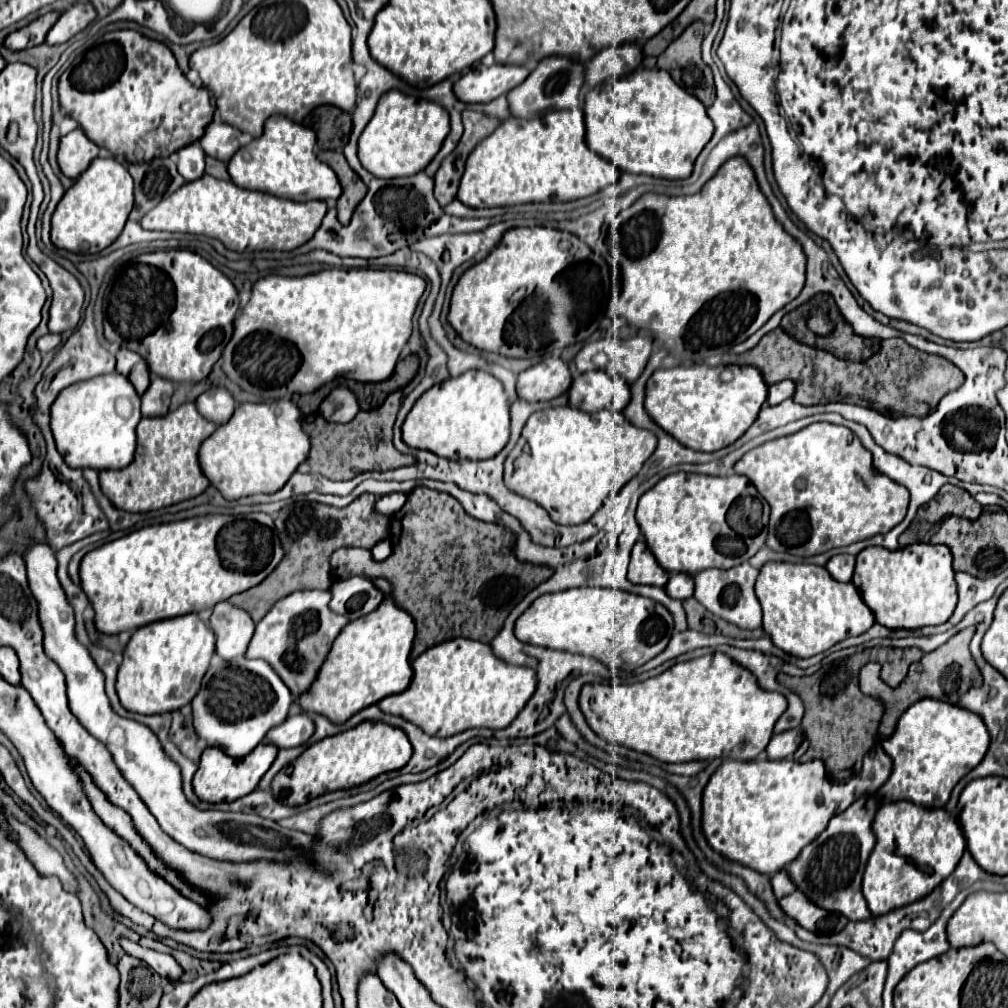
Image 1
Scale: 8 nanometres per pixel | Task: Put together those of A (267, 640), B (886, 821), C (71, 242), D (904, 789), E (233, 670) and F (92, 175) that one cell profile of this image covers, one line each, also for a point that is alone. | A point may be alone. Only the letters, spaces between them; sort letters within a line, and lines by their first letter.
A
B
C F
D
E

